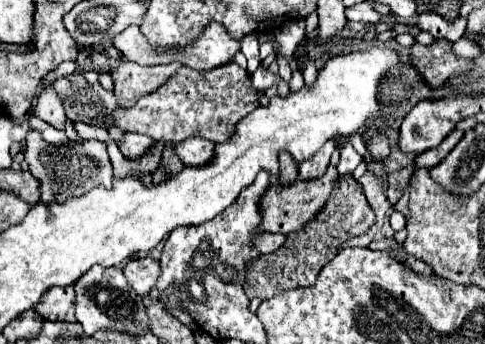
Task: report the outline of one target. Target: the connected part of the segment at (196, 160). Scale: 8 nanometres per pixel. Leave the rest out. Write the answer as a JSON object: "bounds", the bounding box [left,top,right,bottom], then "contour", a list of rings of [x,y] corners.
{"bounds":[174,137,214,165],"contour":[[[188,137],[174,145],[174,151],[184,165],[206,165],[214,155],[214,143],[200,137]]]}

